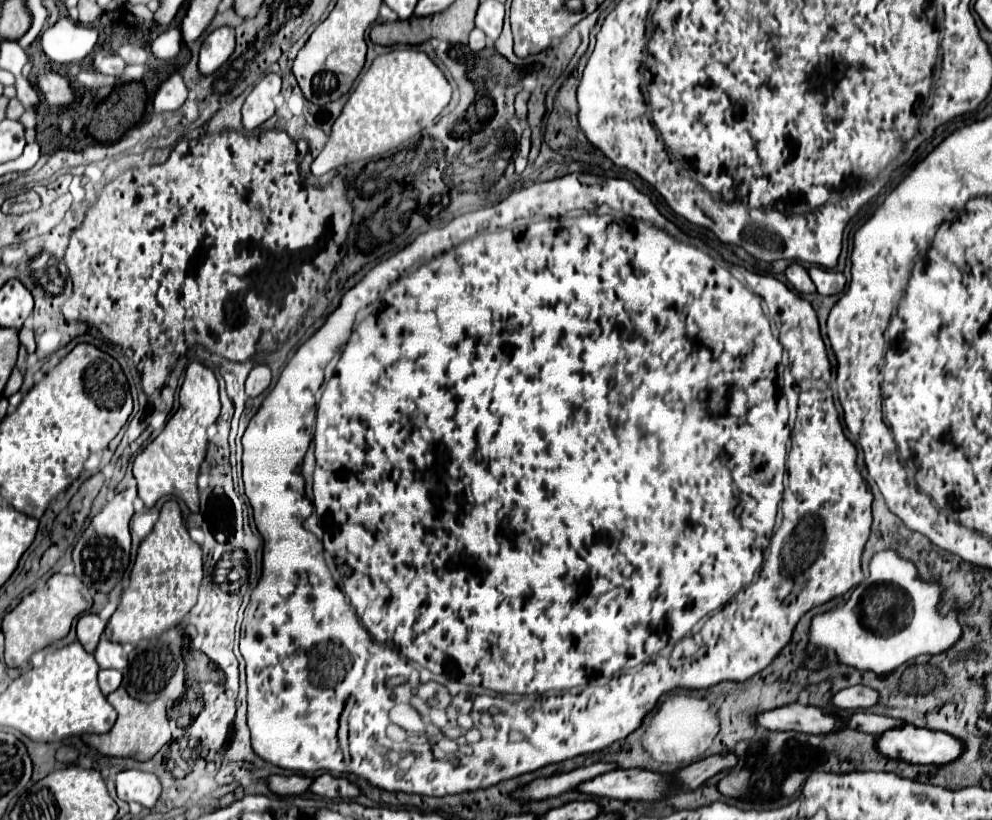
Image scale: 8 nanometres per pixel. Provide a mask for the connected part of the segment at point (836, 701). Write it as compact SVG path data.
M853 685L853 687L837 691L831 697L831 705L837 709L867 709L867 707L873 707L877 699L879 695L871 687Z

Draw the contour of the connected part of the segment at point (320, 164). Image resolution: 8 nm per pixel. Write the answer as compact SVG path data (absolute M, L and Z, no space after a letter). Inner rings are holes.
M395 49L379 55L369 71L361 77L357 89L347 99L341 115L333 123L333 131L325 149L311 165L313 175L353 161L369 159L399 147L427 127L451 101L451 85L441 69L419 49Z

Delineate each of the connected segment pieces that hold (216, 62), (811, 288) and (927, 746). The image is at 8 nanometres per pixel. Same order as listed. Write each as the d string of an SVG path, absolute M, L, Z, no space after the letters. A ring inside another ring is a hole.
M223 25L207 35L207 39L201 45L199 55L199 71L203 75L211 75L215 69L219 69L227 57L235 51L235 31L229 25Z
M791 263L791 265L787 267L785 275L787 275L789 283L791 283L799 293L815 293L815 285L811 283L809 273L807 273L805 267L801 267L801 265L797 265L797 263Z
M913 725L893 727L875 739L875 749L889 759L901 759L917 765L945 765L957 759L963 751L959 739L943 733L919 729Z

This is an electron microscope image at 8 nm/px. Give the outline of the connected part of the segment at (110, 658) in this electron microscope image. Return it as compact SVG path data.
M105 635L101 637L93 655L101 669L119 669L121 671L127 665L127 653L125 653L123 645L109 641Z

